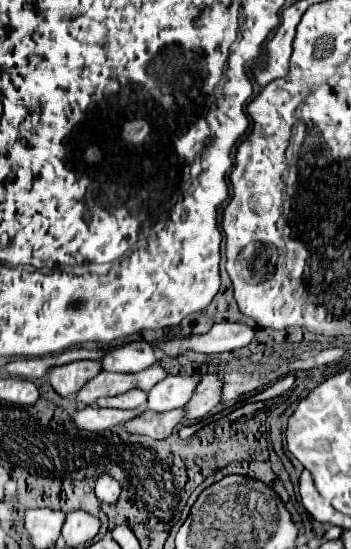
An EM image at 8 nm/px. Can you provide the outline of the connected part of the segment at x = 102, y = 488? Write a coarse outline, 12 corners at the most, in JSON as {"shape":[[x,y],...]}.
{"shape":[[99,476],[95,494],[103,504],[115,504],[121,486],[111,476]]}

